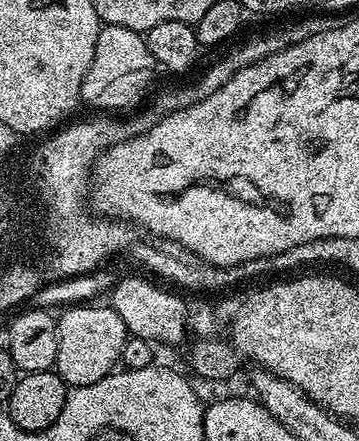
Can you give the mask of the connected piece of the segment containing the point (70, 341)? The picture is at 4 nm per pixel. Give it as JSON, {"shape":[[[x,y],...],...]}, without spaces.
{"shape":[[[73,304],[57,314],[60,351],[56,351],[56,371],[67,386],[96,383],[119,368],[128,336],[124,319],[109,304],[98,304]]]}

